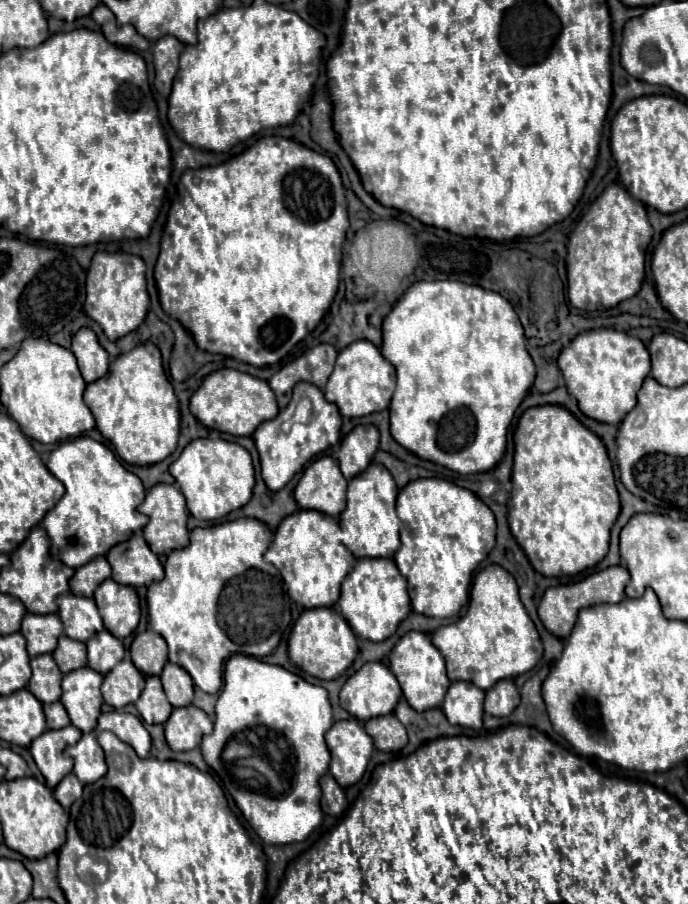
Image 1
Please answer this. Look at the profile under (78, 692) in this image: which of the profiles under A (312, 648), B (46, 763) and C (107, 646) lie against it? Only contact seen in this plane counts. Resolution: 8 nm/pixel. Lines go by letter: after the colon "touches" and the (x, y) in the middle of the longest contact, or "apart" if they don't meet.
A: apart
B: touches (76, 727)
C: touches (94, 669)

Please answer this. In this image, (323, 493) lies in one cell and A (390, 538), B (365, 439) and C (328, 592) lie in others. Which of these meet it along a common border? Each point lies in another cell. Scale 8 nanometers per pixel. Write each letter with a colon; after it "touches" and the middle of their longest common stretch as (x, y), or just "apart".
A: touches (344, 498)
B: touches (339, 468)
C: touches (319, 511)

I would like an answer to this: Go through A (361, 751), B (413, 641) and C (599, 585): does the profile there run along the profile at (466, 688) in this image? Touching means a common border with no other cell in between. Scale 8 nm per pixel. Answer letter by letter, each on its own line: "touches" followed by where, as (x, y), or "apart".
A: apart
B: touches (444, 694)
C: apart

